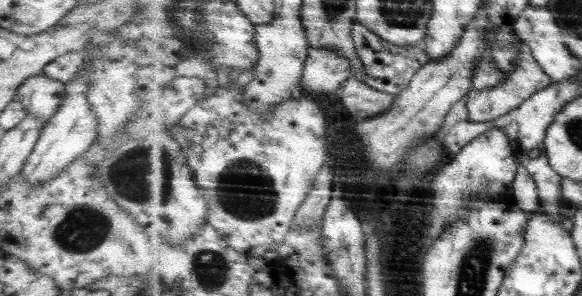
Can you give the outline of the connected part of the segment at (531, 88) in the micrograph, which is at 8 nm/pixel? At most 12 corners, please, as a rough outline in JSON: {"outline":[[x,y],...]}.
{"outline":[[523,42],[516,70],[505,83],[470,91],[472,123],[504,118],[552,75]]}

